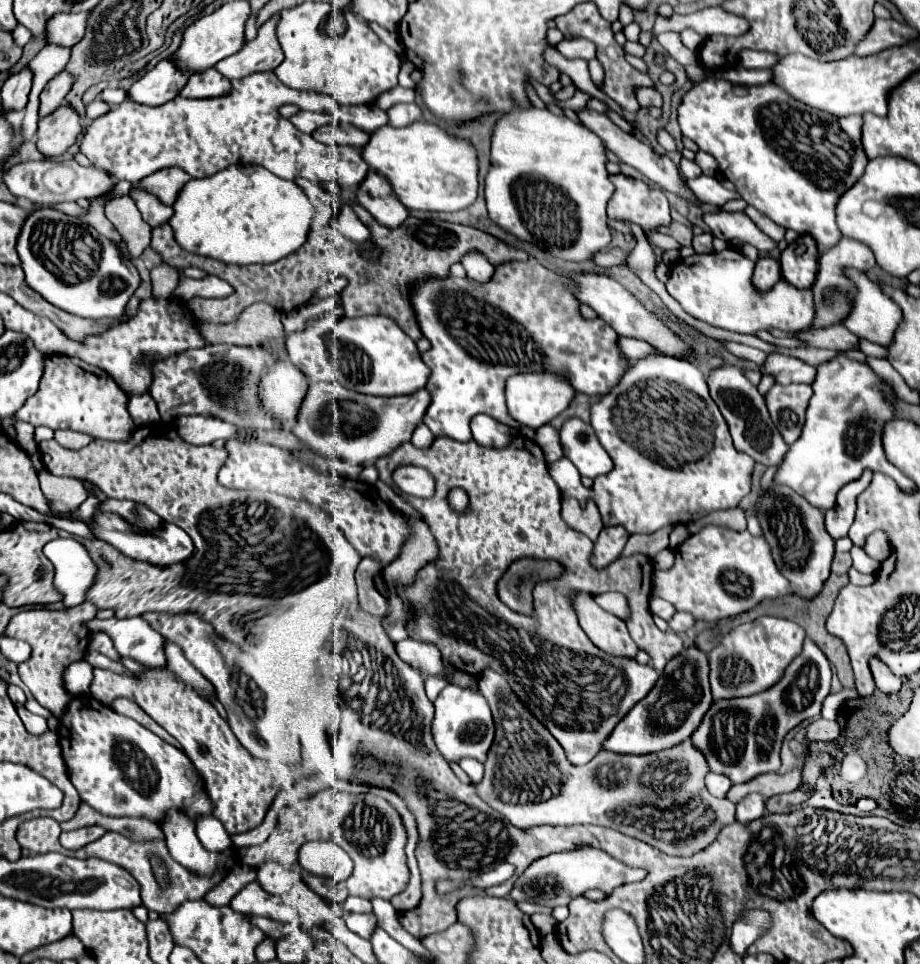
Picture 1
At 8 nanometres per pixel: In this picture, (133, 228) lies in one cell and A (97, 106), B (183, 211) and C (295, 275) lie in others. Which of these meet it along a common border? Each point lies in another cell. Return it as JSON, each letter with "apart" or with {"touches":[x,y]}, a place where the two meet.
{"A":"apart","B":"apart","C":{"touches":[150,236]}}

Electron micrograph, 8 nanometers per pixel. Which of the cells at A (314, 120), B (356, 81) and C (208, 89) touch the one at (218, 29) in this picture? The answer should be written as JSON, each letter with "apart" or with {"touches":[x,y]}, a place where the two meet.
{"A":"apart","B":"apart","C":{"touches":[204,70]}}

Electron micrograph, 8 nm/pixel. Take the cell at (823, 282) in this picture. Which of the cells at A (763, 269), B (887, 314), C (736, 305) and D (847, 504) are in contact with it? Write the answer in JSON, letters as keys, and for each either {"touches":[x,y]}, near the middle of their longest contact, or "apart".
{"A":"apart","B":{"touches":[855,288]},"C":{"touches":[813,306]},"D":"apart"}

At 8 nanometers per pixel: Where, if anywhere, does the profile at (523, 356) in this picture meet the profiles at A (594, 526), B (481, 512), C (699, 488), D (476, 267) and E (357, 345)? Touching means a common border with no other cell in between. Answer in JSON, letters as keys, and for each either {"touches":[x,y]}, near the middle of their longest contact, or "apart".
{"A":"apart","B":{"touches":[453,440]},"C":{"touches":[616,383]},"D":{"touches":[482,282]},"E":{"touches":[426,366]}}

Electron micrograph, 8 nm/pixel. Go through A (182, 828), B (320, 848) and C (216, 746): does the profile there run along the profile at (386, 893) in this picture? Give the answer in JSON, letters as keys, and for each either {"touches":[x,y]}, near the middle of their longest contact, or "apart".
{"A":{"touches":[233,865]},"B":{"touches":[330,840]},"C":{"touches":[251,828]}}

